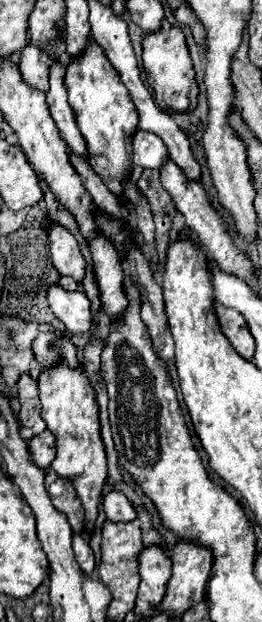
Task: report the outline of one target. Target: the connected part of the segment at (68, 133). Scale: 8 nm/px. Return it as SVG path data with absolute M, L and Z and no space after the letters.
M54 62L50 66L50 92L46 94L46 102L48 102L48 108L50 108L50 116L54 118L62 138L68 144L68 150L76 152L76 156L84 156L84 160L88 160L86 142L84 142L80 130L76 128L74 112L72 112L68 98L66 98L64 68L62 68L60 62Z

